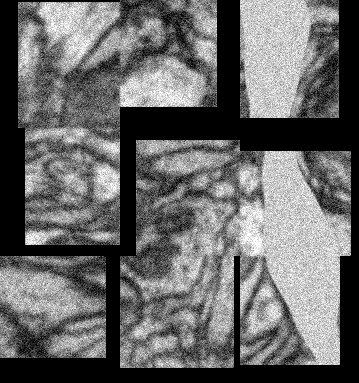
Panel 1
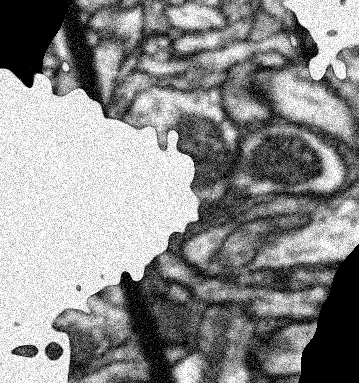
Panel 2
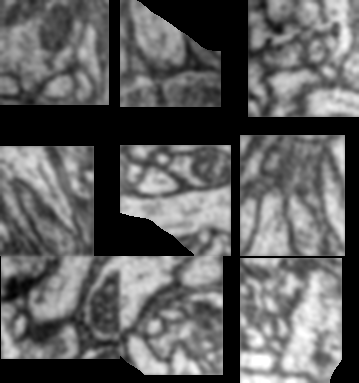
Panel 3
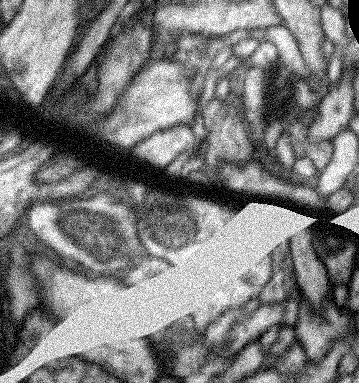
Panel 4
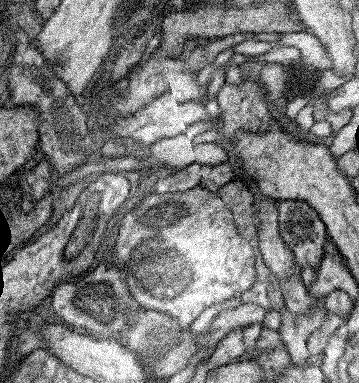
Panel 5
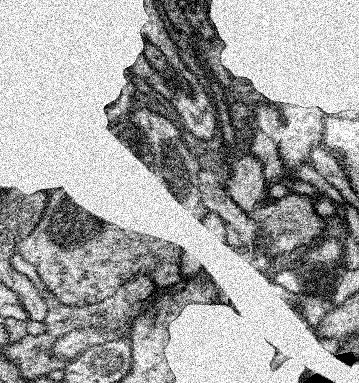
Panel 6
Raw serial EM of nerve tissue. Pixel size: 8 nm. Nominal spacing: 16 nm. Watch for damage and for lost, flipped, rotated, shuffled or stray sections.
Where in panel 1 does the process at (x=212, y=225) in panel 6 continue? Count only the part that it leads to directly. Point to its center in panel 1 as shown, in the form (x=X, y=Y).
(x=222, y=190)

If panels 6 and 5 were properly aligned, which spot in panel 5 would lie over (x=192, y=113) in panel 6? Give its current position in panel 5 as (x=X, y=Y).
(x=110, y=197)

